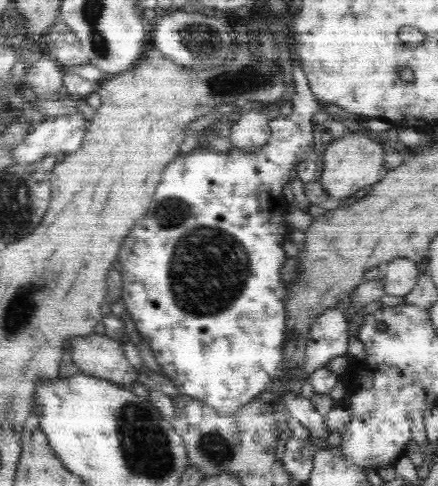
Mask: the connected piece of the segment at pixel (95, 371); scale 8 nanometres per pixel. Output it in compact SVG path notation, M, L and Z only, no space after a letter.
M96 332L74 336L68 341L71 343L71 359L84 374L132 390L139 369L130 364L120 342Z

